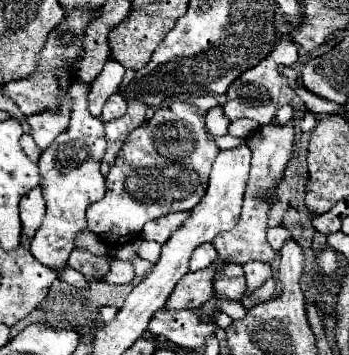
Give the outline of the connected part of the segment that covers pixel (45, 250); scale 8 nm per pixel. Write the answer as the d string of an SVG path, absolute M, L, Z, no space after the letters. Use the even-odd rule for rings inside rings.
M73 82L69 96L73 98L71 124L41 154L37 164L41 174L43 198L47 202L47 214L31 242L31 254L41 264L53 270L61 270L67 264L67 258L75 248L73 244L75 234L87 226L85 222L87 206L97 202L105 194L105 178L99 172L105 154L103 122L99 118L93 118L87 110L87 84Z

